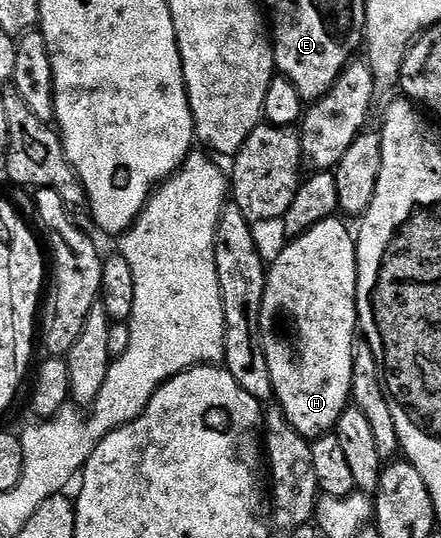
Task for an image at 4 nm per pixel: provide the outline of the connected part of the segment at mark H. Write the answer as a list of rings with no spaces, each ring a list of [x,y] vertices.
[[[332,218],[315,224],[309,231],[290,241],[291,245],[280,254],[275,260],[275,265],[270,265],[267,273],[267,285],[265,286],[265,298],[263,305],[259,307],[259,330],[261,333],[261,343],[263,353],[269,362],[269,374],[271,375],[271,387],[273,396],[276,396],[278,407],[283,409],[287,415],[287,421],[291,423],[297,431],[308,438],[318,438],[328,435],[336,427],[342,414],[352,403],[351,383],[353,382],[353,356],[355,354],[355,342],[357,339],[357,329],[359,326],[359,311],[357,310],[357,254],[355,246],[356,237],[342,224],[344,221],[339,218]]]

